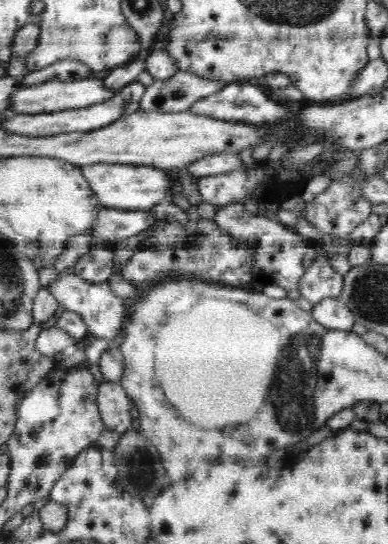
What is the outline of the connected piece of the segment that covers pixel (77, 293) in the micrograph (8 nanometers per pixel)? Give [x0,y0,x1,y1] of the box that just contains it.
[47,272,130,341]

